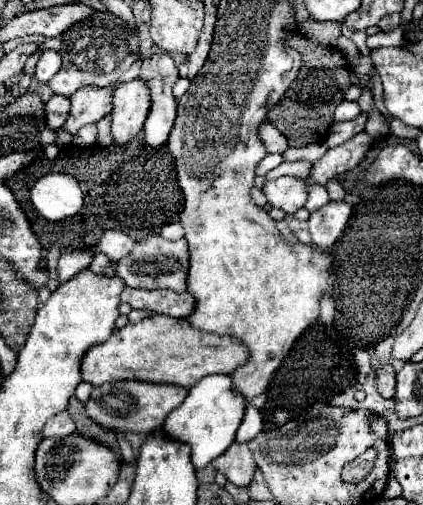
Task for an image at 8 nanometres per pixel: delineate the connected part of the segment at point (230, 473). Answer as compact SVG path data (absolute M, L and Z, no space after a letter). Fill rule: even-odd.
M234 441L226 449L226 453L222 453L220 457L216 457L212 461L212 465L220 473L224 473L230 483L234 483L238 487L248 487L250 481L252 481L254 469L256 469L256 463L252 459L250 449L244 443L238 443L238 441Z

